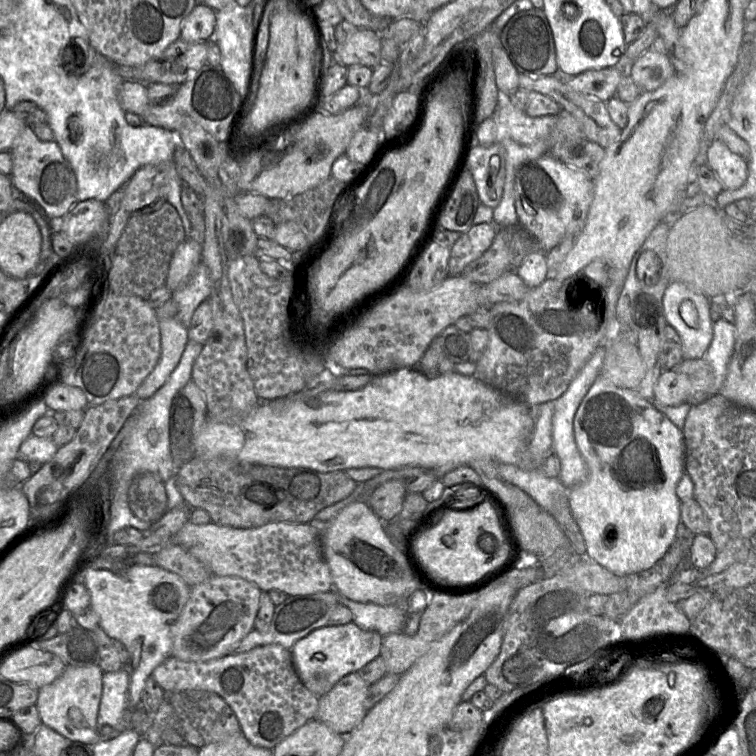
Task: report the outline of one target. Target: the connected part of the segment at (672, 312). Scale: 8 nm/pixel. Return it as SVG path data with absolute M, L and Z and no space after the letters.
M672 282L664 294L663 311L667 324L672 326L681 338L683 360L704 358L713 337L714 322L711 319L709 298L682 282Z

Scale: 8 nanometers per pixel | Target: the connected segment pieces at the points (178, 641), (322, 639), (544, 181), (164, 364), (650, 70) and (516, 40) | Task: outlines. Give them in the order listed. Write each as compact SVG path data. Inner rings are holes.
M212 576L192 586L189 599L171 628L172 656L183 661L205 662L234 653L240 642L254 629L262 592L253 583L236 576Z
M355 623L316 629L298 640L290 650L293 665L305 687L317 697L328 693L343 677L358 672L380 655L382 636Z
M550 154L519 165L515 175L515 206L519 224L529 232L544 253L550 251L566 236L577 236L583 229L594 197L594 179Z
M175 317L159 320L161 354L158 363L137 388L135 395L140 401L153 396L178 365L189 341L188 328Z
M650 47L631 65L629 76L644 91L652 91L675 73L668 54L659 53Z
M533 7L512 16L500 33L502 46L521 74L551 75L558 70L552 31L543 10Z

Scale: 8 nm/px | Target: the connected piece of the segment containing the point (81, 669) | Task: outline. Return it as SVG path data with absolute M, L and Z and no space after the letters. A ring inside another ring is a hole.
M97 664L67 665L61 676L39 689L36 706L42 724L49 726L72 742L93 746L101 741L102 736L97 730L97 717L102 695L102 676L103 671Z

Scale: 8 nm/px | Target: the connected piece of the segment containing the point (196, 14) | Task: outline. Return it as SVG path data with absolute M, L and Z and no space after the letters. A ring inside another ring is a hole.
M197 3L182 22L180 39L185 42L204 42L212 39L216 25L214 9Z

